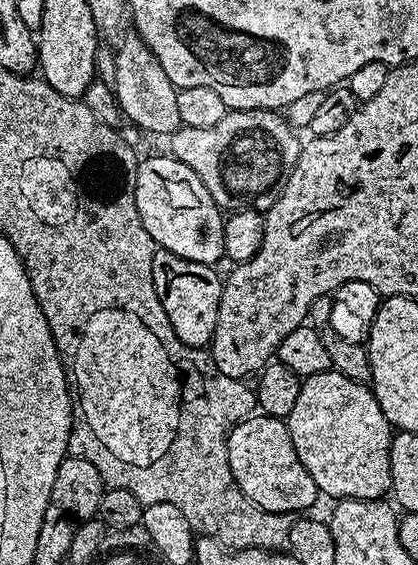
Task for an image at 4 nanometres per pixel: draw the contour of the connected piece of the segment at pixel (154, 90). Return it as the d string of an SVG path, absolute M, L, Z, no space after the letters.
M134 31L127 32L115 48L115 83L112 86L125 120L150 132L169 136L181 128L177 95L179 90L166 78L157 56Z

